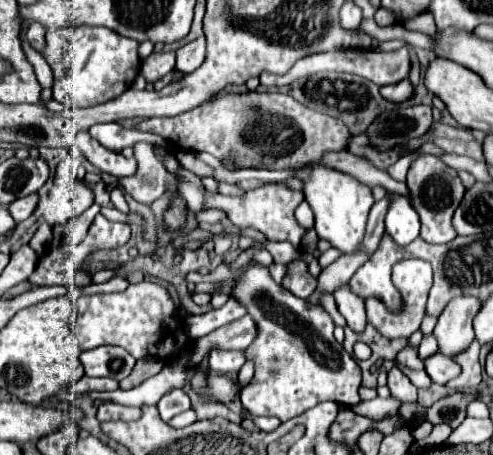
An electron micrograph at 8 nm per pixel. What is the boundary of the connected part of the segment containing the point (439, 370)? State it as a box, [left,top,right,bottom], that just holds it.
[424,351,460,385]

